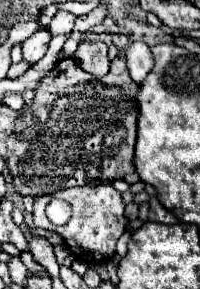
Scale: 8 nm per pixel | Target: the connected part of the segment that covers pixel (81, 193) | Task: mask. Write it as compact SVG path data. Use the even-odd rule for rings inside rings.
M108 183L96 185L96 187L84 185L84 187L70 187L64 191L56 191L52 195L36 197L32 217L34 217L36 227L50 229L50 231L62 235L62 239L70 247L70 251L76 257L80 257L82 261L106 261L116 253L116 241L126 231L128 219L124 215L124 207L126 207L126 203L122 201L122 193L118 193L112 185L108 185ZM50 197L58 197L58 199L72 203L72 219L62 227L50 223L44 213L44 207L50 201Z

